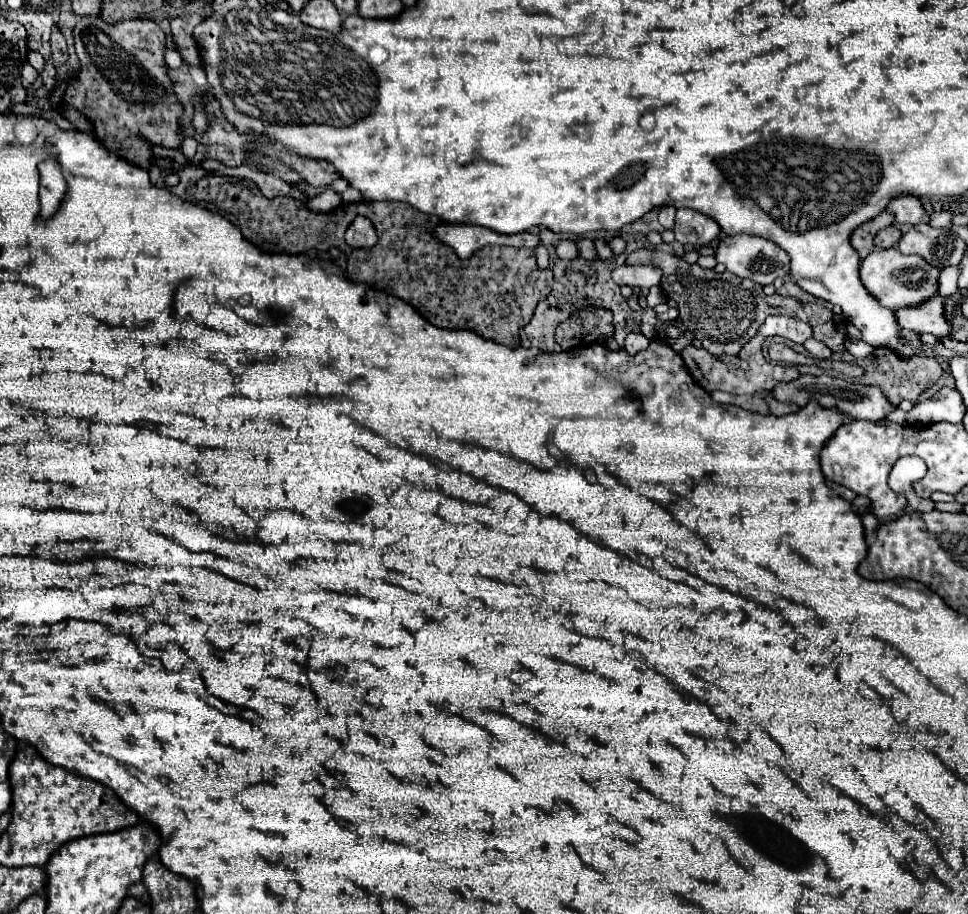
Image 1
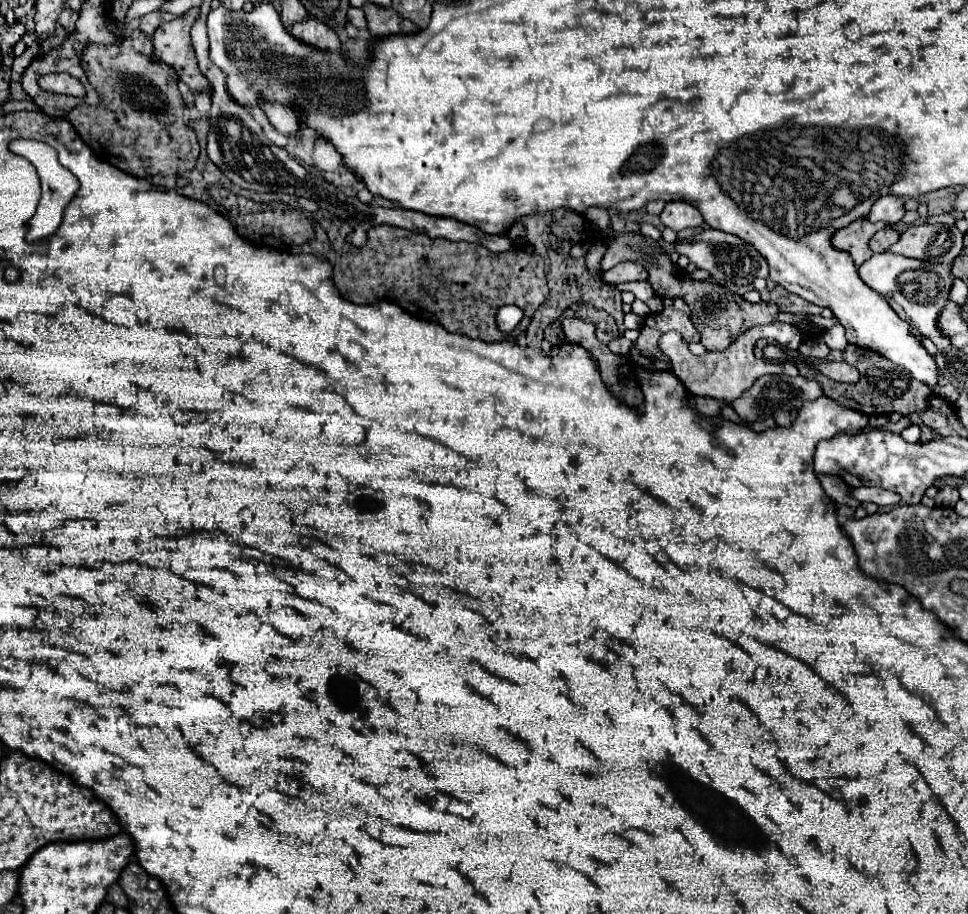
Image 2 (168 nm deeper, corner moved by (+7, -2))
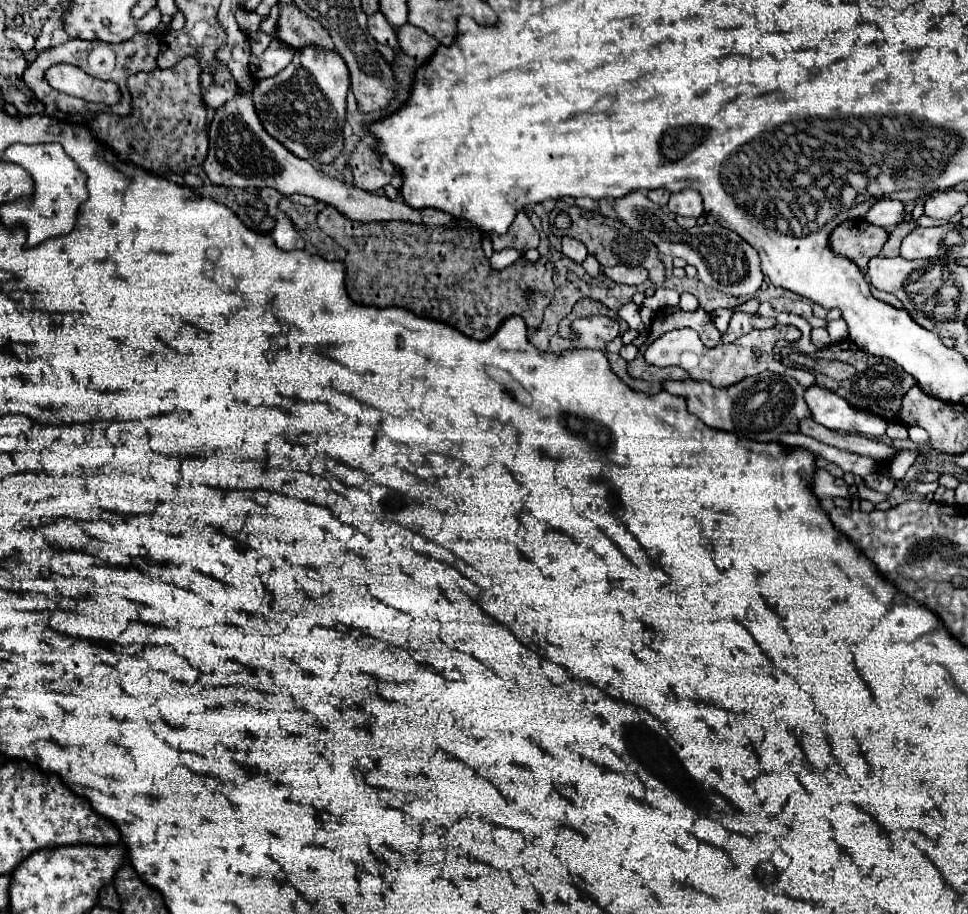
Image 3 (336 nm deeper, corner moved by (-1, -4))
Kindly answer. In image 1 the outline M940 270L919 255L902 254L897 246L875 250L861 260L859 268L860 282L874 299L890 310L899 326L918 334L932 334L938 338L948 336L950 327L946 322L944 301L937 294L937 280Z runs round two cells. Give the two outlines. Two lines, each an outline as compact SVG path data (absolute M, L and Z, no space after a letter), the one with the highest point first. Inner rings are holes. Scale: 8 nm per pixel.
M897 246L875 250L861 260L860 282L874 299L890 310L919 306L937 294L937 280L940 270L919 255L902 254Z
M936 294L913 308L893 309L899 330L905 329L918 334L932 334L938 338L948 336L950 327L946 322L944 301Z

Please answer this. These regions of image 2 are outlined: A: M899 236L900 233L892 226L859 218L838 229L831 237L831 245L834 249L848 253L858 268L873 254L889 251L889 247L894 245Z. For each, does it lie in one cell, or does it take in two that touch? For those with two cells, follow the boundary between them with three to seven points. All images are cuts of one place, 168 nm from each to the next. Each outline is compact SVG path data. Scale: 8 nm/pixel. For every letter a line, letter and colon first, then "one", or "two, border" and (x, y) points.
A: two, border (885, 226), (867, 243), (873, 253)

